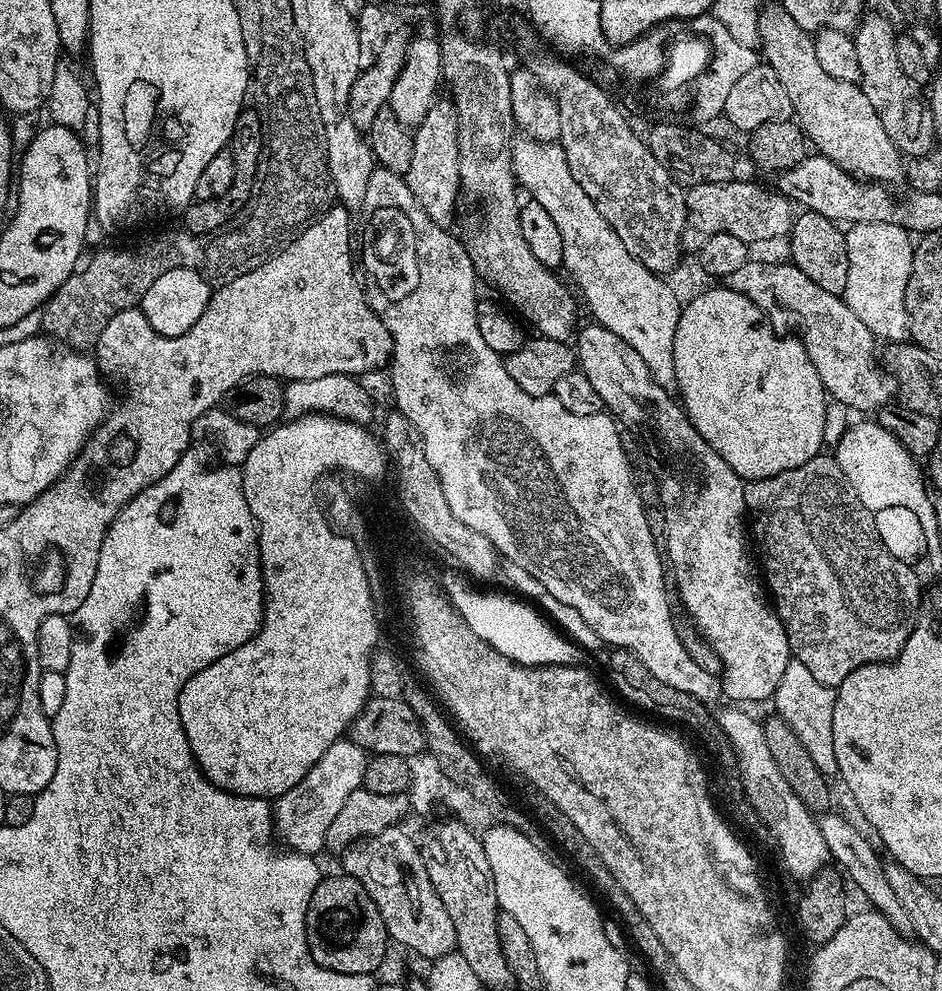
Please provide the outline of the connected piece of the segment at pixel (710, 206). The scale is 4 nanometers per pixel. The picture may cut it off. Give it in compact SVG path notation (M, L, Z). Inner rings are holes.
M740 179L699 184L687 189L688 217L681 236L685 253L699 253L702 242L706 242L706 238L714 238L714 234L734 234L734 238L742 238L745 244L755 246L763 240L776 240L791 233L794 219L792 201L778 190L767 192L760 184Z

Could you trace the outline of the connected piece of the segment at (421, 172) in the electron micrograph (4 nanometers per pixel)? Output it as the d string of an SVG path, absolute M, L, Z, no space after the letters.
M440 98L430 106L426 118L416 125L412 141L414 154L410 157L410 170L406 179L414 198L430 214L438 226L448 228L456 212L456 199L461 199L460 175L458 174L458 118L451 99Z

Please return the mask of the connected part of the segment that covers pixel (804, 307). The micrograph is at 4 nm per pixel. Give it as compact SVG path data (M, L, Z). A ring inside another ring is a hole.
M749 258L734 274L726 278L726 286L754 302L758 310L768 317L768 323L784 334L794 334L796 339L804 343L806 354L810 354L810 362L814 362L814 370L818 370L818 378L822 382L825 393L835 403L844 404L856 414L875 414L894 400L894 381L883 367L878 366L878 341L865 324L858 319L858 314L846 306L843 295L822 290L798 266L791 262L785 264L767 264L764 260Z

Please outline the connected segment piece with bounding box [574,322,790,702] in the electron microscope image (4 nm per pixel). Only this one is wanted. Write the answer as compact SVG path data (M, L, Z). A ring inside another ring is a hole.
M588 322L588 325L586 325L584 329L583 328L584 325L579 329L578 335L574 340L576 347L575 354L579 367L586 374L586 378L590 378L590 386L594 386L594 394L598 394L598 398L602 398L605 409L607 409L607 411L611 413L625 429L631 430L641 441L643 441L646 445L647 455L650 457L650 460L653 460L653 462L651 461L650 467L654 473L655 483L660 486L660 495L658 499L664 509L666 560L670 565L671 575L672 572L676 575L676 588L680 591L680 600L684 603L685 610L692 615L693 622L700 627L701 634L708 639L709 646L716 651L716 656L720 659L721 666L724 667L724 676L722 672L723 695L725 697L729 696L729 698L732 699L729 701L732 702L744 702L740 700L771 701L773 697L775 697L778 682L782 682L782 674L785 672L786 666L788 665L790 653L788 651L788 639L786 638L784 623L778 618L775 607L773 607L769 597L766 595L766 584L762 579L761 569L754 559L753 549L750 547L750 532L746 527L746 509L744 507L745 481L741 480L738 474L734 474L734 470L730 470L730 466L726 466L726 462L722 462L722 458L719 454L701 438L698 434L698 430L694 430L694 426L688 420L688 415L684 412L683 407L681 407L674 399L673 393L669 391L669 389L663 388L658 382L654 382L652 371L646 366L646 362L642 362L641 356L634 351L634 346L626 346L626 342L622 342L622 338L618 338L618 334L614 334L614 330L606 330L606 326L602 326L601 324Z

